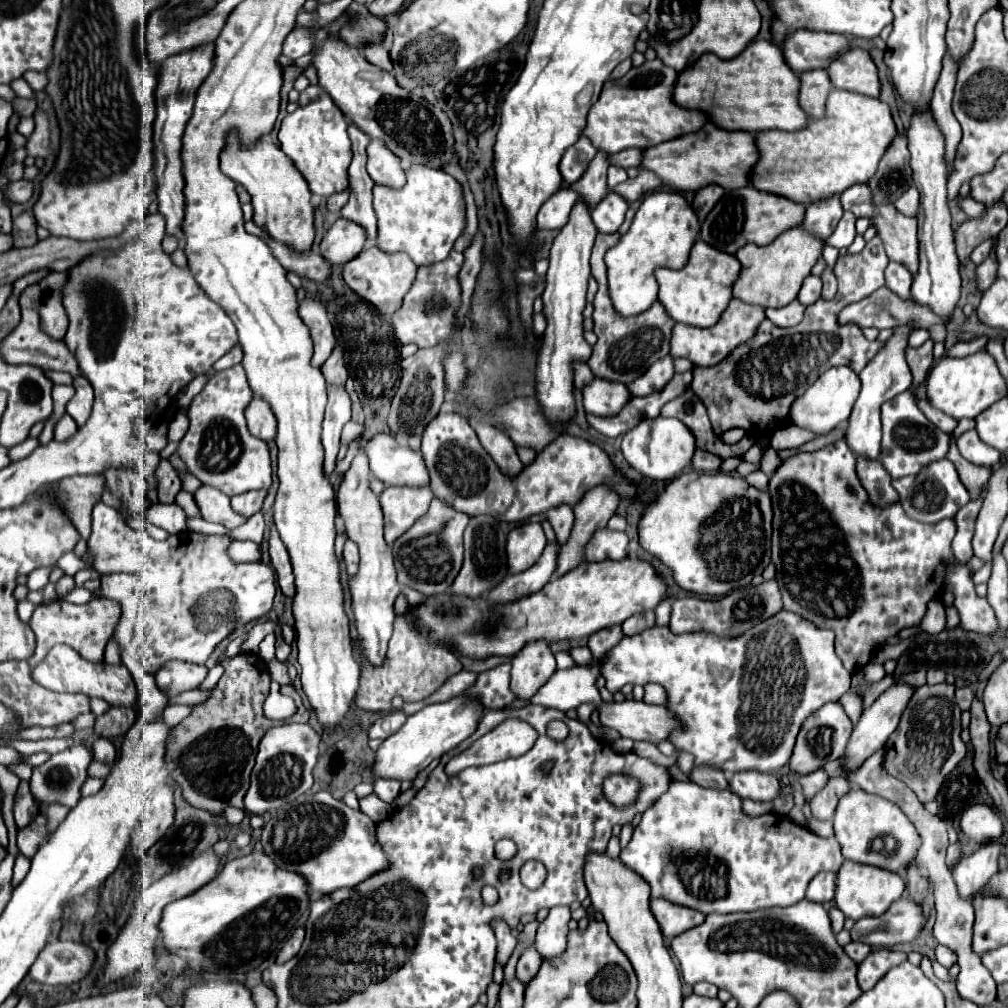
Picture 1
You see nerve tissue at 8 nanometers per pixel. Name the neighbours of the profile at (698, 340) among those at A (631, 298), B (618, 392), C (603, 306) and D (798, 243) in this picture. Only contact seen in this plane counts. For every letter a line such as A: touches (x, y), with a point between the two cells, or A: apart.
A: apart
B: apart
C: touches (670, 338)
D: touches (747, 302)

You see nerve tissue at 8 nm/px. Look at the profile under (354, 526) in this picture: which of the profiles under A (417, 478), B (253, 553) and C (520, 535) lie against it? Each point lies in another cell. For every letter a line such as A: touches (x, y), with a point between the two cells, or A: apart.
A: touches (367, 459)
B: apart
C: apart

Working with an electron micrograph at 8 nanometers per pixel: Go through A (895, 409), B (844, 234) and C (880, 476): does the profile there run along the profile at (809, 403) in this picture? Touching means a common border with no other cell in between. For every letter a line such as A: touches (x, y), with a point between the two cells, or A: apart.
A: apart
B: apart
C: apart

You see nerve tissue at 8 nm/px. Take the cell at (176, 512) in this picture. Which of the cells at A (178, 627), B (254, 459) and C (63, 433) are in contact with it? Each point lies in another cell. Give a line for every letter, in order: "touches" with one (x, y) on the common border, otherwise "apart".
A: touches (177, 532)
B: apart
C: apart

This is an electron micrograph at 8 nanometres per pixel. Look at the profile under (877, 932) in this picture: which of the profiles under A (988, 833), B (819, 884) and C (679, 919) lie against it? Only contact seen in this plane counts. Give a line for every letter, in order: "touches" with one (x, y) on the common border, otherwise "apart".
A: apart
B: apart
C: apart

